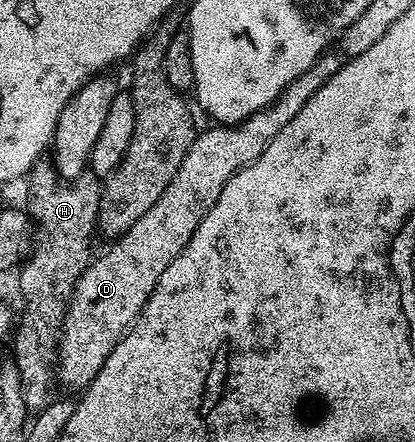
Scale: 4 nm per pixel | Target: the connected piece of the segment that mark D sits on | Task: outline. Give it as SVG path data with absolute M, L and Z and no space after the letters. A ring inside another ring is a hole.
M330 51L319 57L318 62L312 67L308 67L308 71L304 71L304 75L300 75L297 80L293 81L278 96L277 101L273 101L269 107L261 109L247 121L241 121L238 125L215 124L214 129L206 129L203 133L201 130L195 136L192 147L188 147L188 151L180 163L180 171L176 171L176 179L172 179L172 183L168 183L168 191L164 191L164 195L160 195L160 199L156 199L156 203L152 203L152 207L148 207L148 211L144 211L144 215L140 215L140 219L136 219L136 223L132 223L132 227L127 233L123 233L111 244L114 246L103 257L95 256L91 260L90 266L76 283L74 294L70 296L70 305L66 309L66 322L62 324L62 340L58 342L56 368L58 380L63 386L66 384L70 389L82 391L92 379L96 379L100 367L104 367L104 363L116 347L116 343L120 343L122 336L138 320L156 283L160 283L160 275L164 275L164 271L168 271L172 259L176 259L176 255L180 255L184 251L184 247L188 247L188 241L200 227L204 215L208 215L208 211L216 203L216 199L220 199L220 191L224 191L228 179L232 179L232 175L239 173L245 165L254 162L264 151L264 147L268 147L268 143L272 143L272 139L276 139L276 135L280 135L280 131L284 131L284 127L288 127L288 123L292 123L292 119L296 119L296 115L300 115L300 111L304 111L304 103L308 103L308 99L312 99L312 95L316 95L332 79L332 75L336 75L336 71L342 68L343 58L337 52L335 53Z

